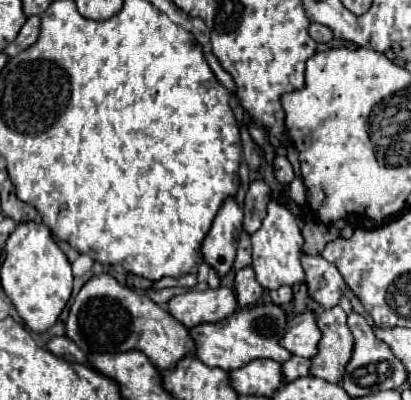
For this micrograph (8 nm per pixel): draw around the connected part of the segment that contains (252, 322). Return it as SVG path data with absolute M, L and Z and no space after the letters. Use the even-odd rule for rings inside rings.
M258 304L248 310L236 310L228 318L214 324L198 324L190 328L194 340L194 356L210 368L236 370L250 360L270 358L276 362L286 362L292 354L280 346L280 334L286 326L286 314L276 304Z

